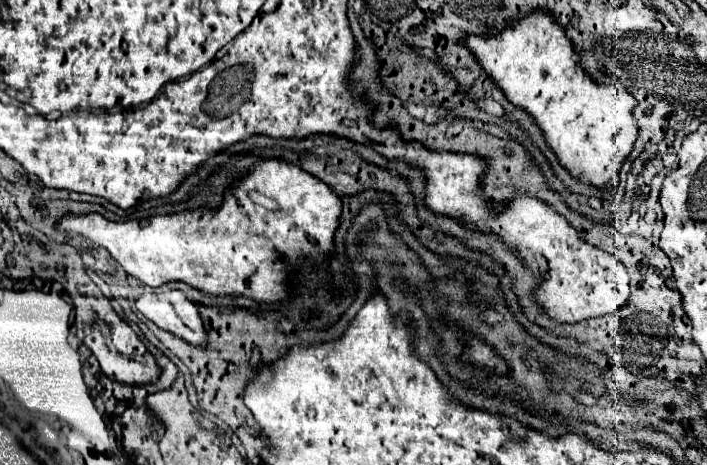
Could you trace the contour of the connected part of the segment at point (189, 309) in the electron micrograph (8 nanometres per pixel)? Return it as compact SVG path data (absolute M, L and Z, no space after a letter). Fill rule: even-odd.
M170 291L162 299L138 299L138 311L154 321L160 329L172 331L192 345L204 345L206 333L196 305L182 297L180 291Z

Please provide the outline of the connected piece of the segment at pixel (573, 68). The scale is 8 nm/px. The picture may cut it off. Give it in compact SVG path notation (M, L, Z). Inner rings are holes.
M546 11L514 21L496 37L470 35L464 43L506 97L536 119L548 145L574 177L596 187L618 185L620 165L632 151L638 133L632 119L636 99L622 83L594 83L580 69L564 29Z

